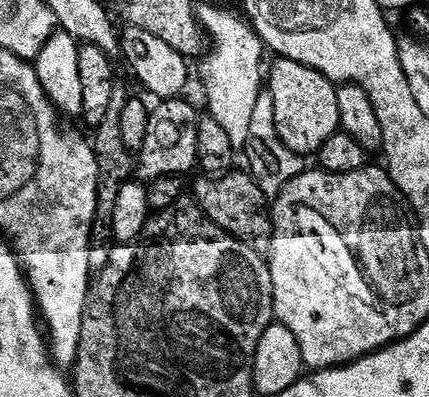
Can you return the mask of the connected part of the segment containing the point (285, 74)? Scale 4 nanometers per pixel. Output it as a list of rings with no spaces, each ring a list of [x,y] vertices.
[[[277,57],[266,74],[266,93],[274,100],[274,124],[286,148],[301,156],[315,155],[317,150],[340,130],[336,86],[324,74],[306,64]]]

